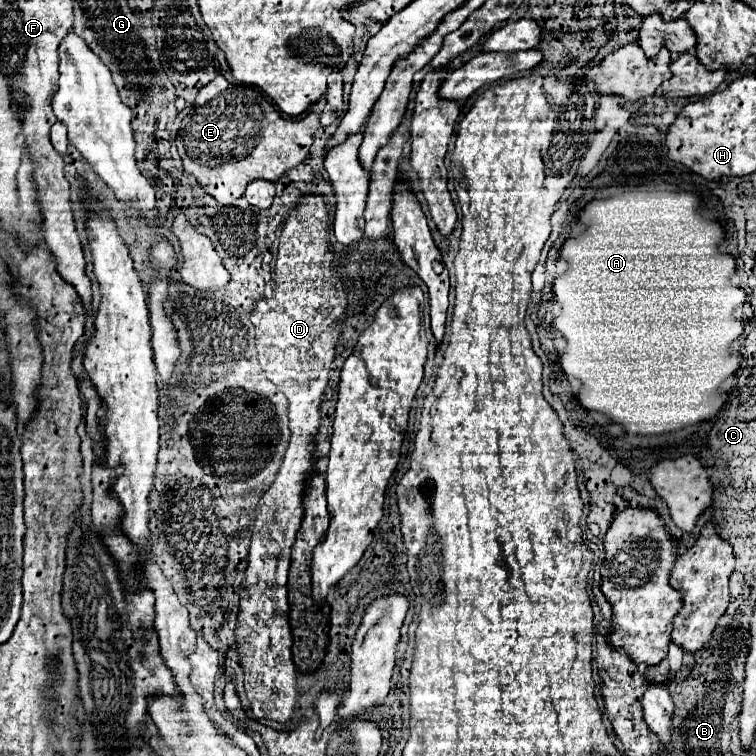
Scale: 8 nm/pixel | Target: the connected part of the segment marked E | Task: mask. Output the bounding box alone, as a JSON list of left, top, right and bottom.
[177,76,319,202]

